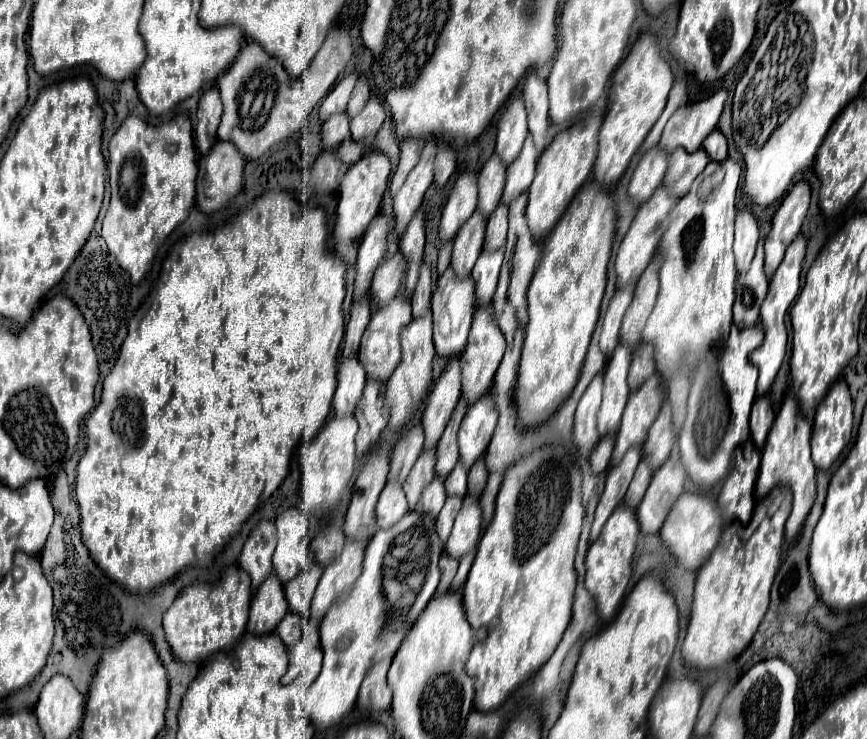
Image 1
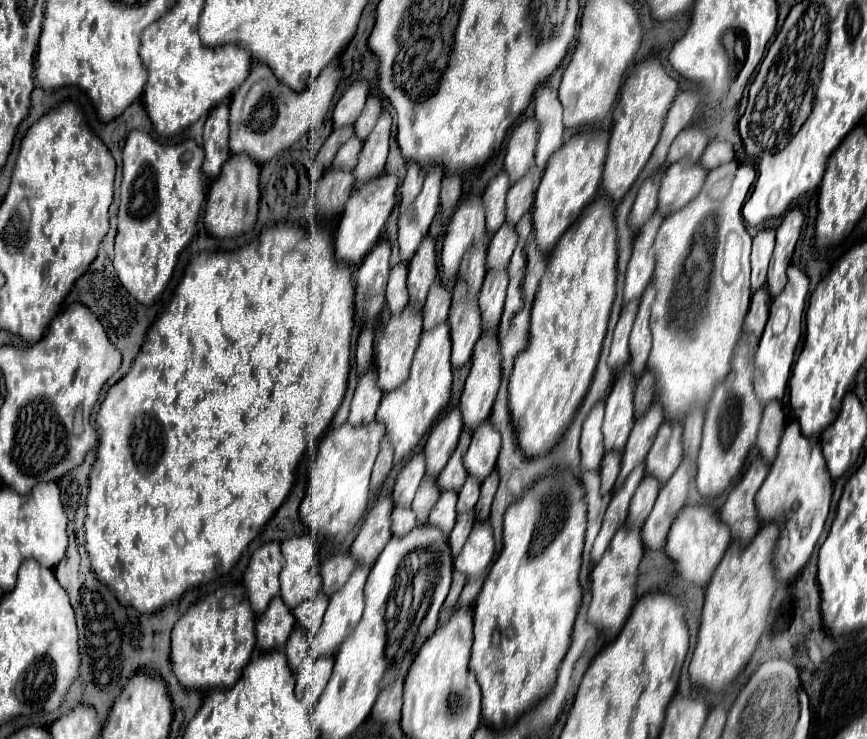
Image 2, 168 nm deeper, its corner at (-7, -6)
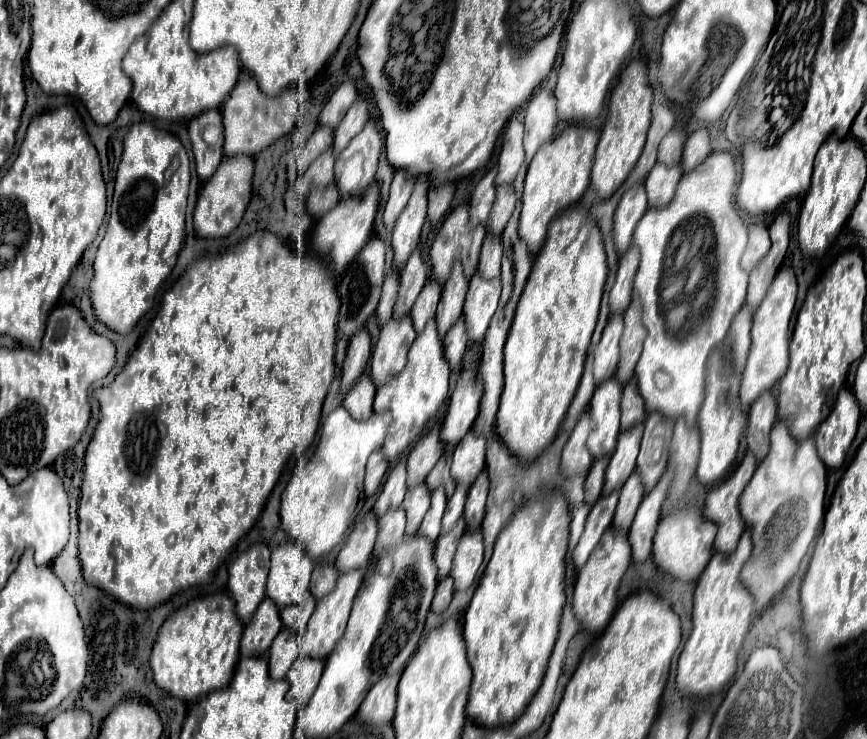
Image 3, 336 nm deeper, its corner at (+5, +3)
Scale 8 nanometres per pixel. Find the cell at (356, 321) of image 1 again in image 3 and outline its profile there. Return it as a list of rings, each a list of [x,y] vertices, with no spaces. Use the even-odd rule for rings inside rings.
[[[361,330],[361,334],[355,334],[349,342],[347,348],[347,358],[343,364],[343,380],[341,380],[341,392],[345,394],[355,382],[357,378],[363,374],[367,362],[371,356],[371,340],[369,340],[369,332]]]

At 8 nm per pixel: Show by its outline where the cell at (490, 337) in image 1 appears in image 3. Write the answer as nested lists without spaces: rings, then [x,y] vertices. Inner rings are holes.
[[[465,368],[455,386],[455,392],[451,394],[451,406],[447,408],[447,416],[441,426],[441,442],[445,446],[457,446],[461,438],[471,430],[479,412],[481,394],[483,386],[477,380],[475,368]]]

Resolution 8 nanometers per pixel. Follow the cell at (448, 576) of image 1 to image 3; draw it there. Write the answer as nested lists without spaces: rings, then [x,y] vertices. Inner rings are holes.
[[[445,578],[445,580],[441,580],[439,586],[437,586],[437,594],[435,594],[435,598],[433,598],[431,612],[437,612],[437,614],[445,612],[447,606],[451,604],[453,592],[455,592],[455,590],[453,590],[453,578]]]

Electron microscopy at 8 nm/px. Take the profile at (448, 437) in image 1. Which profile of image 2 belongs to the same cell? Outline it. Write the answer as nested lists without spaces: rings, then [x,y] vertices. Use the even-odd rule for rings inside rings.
[[[463,429],[461,431],[461,437],[459,437],[459,445],[455,449],[455,453],[451,455],[451,459],[447,461],[445,469],[441,471],[441,475],[437,477],[437,485],[441,491],[447,491],[447,489],[453,489],[453,491],[459,491],[461,489],[461,483],[465,483],[465,467],[463,467],[463,455],[469,447],[469,441],[471,441],[471,429]]]

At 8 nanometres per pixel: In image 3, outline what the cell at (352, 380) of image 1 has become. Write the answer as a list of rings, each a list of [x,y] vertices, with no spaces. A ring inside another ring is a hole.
[[[363,374],[359,382],[347,392],[343,406],[349,410],[349,414],[355,420],[367,420],[373,414],[373,398],[375,398],[375,384],[373,380]]]

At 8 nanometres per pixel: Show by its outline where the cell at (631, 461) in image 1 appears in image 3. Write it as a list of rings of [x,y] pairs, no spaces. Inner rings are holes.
[[[615,490],[609,496],[601,496],[597,500],[597,504],[591,508],[585,530],[581,534],[581,540],[579,540],[579,544],[577,544],[577,548],[573,552],[573,560],[575,560],[577,568],[585,566],[585,562],[589,560],[589,556],[591,556],[593,548],[597,546],[599,538],[611,526],[613,512],[615,512],[615,506],[617,506],[617,498],[619,498],[619,490]]]

